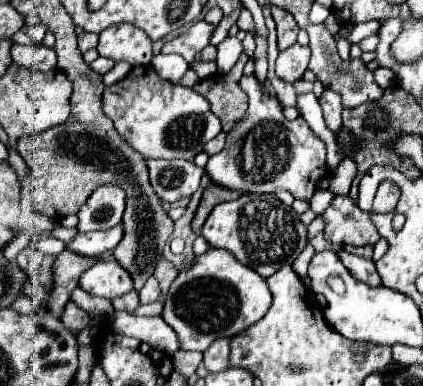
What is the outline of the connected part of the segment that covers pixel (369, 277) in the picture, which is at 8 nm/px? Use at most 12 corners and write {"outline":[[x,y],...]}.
{"outline":[[339,251],[343,265],[355,279],[379,287],[381,277],[373,261]]}

